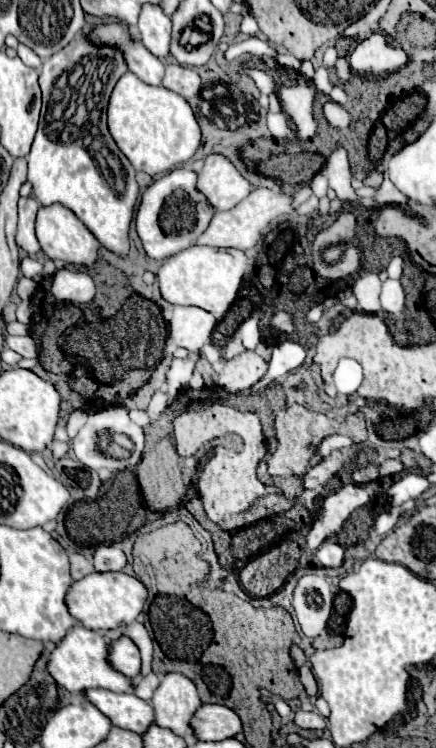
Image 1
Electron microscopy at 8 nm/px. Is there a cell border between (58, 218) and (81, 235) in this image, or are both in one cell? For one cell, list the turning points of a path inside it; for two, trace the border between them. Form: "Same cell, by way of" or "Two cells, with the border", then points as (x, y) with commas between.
Same cell, by way of (69, 229)

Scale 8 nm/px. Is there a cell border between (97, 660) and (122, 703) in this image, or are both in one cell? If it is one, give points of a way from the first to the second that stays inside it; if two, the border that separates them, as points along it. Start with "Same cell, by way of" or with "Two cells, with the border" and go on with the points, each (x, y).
Two cells, with the border (85, 697), (85, 692), (87, 690), (97, 688), (111, 690), (111, 692), (116, 692), (119, 694), (135, 693)

